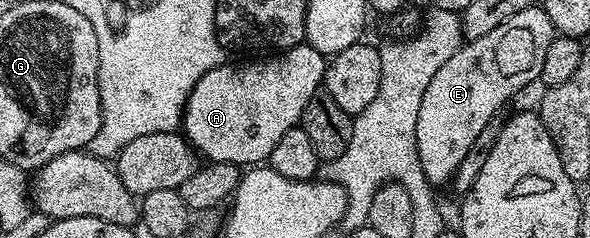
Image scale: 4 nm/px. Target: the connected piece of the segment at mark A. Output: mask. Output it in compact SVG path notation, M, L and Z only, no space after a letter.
M303 42L289 51L254 59L257 59L254 63L222 62L220 67L203 73L195 89L191 89L189 100L185 103L183 134L188 139L189 146L204 156L208 162L264 164L268 160L271 149L279 145L279 137L283 137L287 129L300 124L303 113L307 109L307 101L311 101L316 91L322 90L327 59L310 43Z

